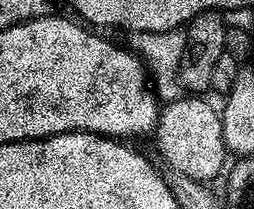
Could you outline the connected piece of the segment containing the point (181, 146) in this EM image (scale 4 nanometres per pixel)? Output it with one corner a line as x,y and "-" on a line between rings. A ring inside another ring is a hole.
181,95
175,101
167,102
156,121
154,138
156,137
156,149
160,152
160,157
168,164
167,168
171,172
190,175
190,179
195,181
212,183
226,169
222,119
220,109
200,97
203,96

